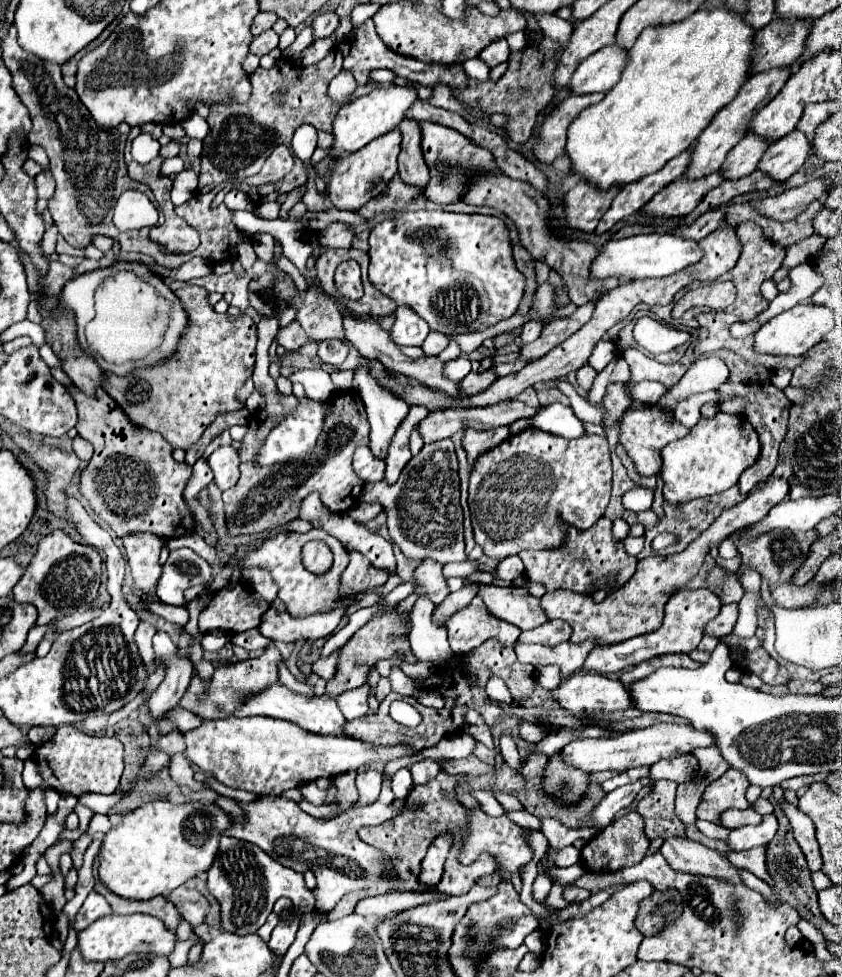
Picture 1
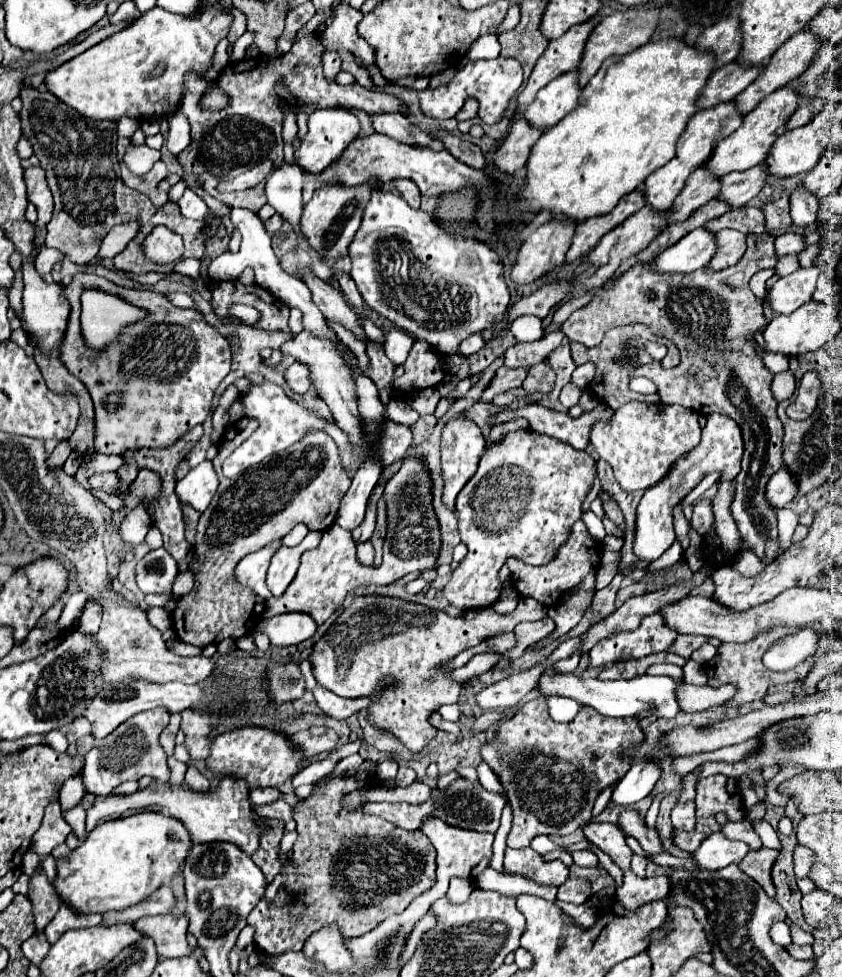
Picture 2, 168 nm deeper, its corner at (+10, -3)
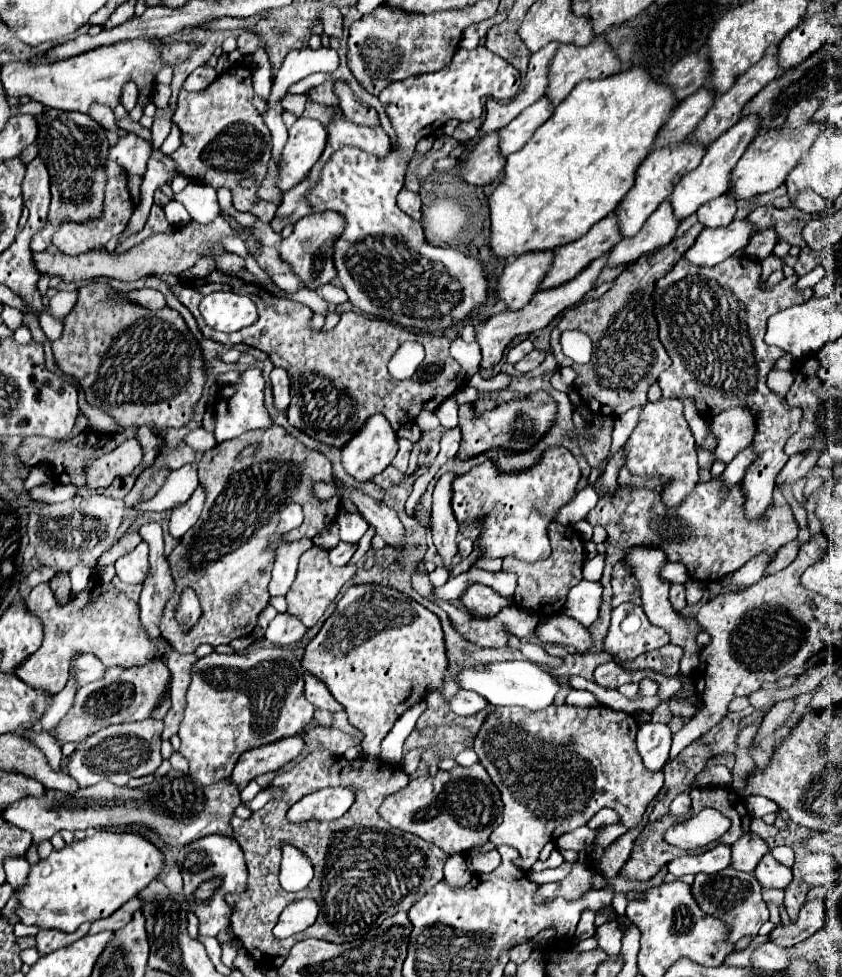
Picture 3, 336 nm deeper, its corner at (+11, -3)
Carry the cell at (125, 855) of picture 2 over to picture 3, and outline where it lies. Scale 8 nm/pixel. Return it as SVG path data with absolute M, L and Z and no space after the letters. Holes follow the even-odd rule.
M95 830L93 836L87 836L85 840L73 842L73 844L67 844L63 850L53 850L49 858L43 858L43 860L39 860L39 864L31 866L27 884L25 884L23 888L19 888L19 900L21 900L19 916L21 916L21 922L23 922L23 924L37 924L39 928L57 928L57 930L63 930L63 932L75 932L83 922L95 922L95 920L101 920L101 918L107 918L109 914L113 914L113 912L115 912L117 908L121 908L125 902L129 902L131 898L135 898L135 896L137 896L149 882L153 882L163 870L165 870L165 856L163 856L163 852L161 852L151 840L147 840L145 836L141 836L141 834L137 834L137 832Z

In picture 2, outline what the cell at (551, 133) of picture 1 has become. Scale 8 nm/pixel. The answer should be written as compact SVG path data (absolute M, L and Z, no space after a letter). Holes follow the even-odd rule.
M516 114L512 118L506 138L500 142L498 150L494 152L494 166L506 174L524 170L526 158L540 136L542 136L540 130L534 130L522 116Z

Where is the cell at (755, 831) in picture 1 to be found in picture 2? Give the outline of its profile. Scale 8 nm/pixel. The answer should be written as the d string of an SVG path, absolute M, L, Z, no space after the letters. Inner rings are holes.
M714 832L706 838L696 852L690 854L690 860L698 870L720 870L732 862L740 862L748 854L744 842L728 840L722 832Z

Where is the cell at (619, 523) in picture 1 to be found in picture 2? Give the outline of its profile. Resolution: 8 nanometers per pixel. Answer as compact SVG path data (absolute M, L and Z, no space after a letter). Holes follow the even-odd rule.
M584 512L582 522L584 522L586 530L590 532L590 536L592 536L594 540L598 540L598 542L600 542L600 540L606 536L606 530L604 530L602 520L600 520L600 518L596 518L596 516L590 516L590 512Z

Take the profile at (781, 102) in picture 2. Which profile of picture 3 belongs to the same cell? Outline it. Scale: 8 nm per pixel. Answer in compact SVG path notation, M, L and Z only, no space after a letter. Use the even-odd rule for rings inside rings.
M749 114L743 120L739 120L731 130L727 130L725 134L721 134L707 148L707 154L703 156L701 164L679 180L679 184L675 186L675 190L671 194L671 204L673 204L673 210L675 210L675 214L677 214L679 220L685 220L701 204L705 204L707 200L713 200L713 198L717 198L717 196L721 196L721 194L725 194L729 190L729 174L733 172L733 166L737 164L737 160L741 158L741 154L747 150L747 146L757 136L759 122L761 122L759 114Z

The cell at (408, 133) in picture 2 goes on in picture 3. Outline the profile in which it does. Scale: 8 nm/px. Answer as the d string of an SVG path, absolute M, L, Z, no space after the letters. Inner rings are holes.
M335 82L335 94L339 96L339 106L343 110L343 116L349 118L349 122L357 124L357 126L381 126L379 124L379 114L375 108L365 106L351 90L345 82Z

